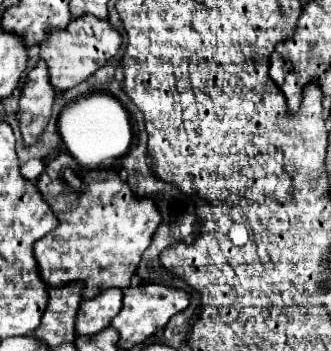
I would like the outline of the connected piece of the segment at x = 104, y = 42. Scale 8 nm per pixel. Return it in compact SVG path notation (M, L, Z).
M82 16L68 24L66 30L54 30L40 44L40 58L48 64L50 84L56 90L68 90L76 84L84 82L90 74L94 74L108 58L112 58L120 48L120 34L110 26L108 20Z

